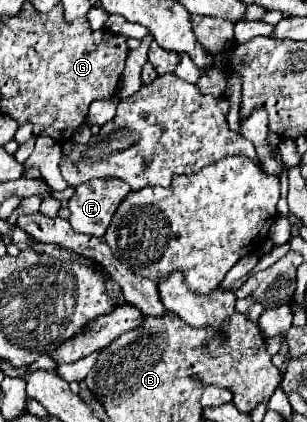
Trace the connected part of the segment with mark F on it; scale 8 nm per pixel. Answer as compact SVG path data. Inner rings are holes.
M93 179L87 185L79 185L69 199L71 227L77 233L103 237L121 199L131 193L121 179Z

